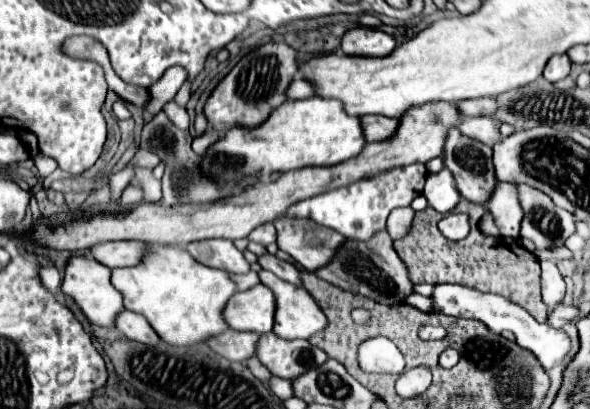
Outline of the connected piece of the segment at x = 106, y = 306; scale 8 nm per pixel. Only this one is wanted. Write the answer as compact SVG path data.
M71 256L65 266L61 290L63 290L63 294L67 294L75 300L75 304L81 308L81 312L91 322L95 322L99 326L115 326L117 314L123 310L123 298L111 284L111 270L93 258Z

